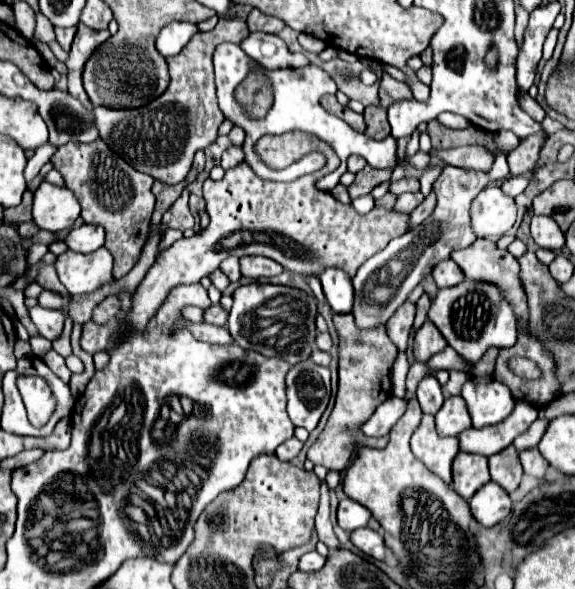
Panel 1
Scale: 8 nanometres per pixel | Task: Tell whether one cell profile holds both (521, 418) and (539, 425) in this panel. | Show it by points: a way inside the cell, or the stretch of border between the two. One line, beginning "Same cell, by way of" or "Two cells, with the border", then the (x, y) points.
Two cells, with the border (513, 445), (515, 438), (517, 438), (517, 436), (520, 436), (525, 430), (527, 430), (527, 428), (529, 428), (529, 426), (536, 419), (538, 419)

